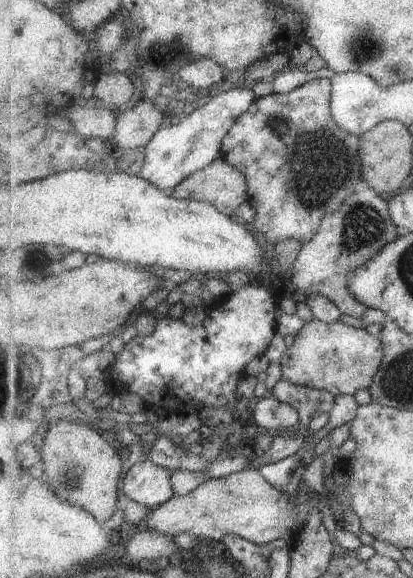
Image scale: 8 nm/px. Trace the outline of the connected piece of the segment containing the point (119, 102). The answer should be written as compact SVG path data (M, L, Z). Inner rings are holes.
M124 72L100 73L95 83L95 98L114 105L115 107L125 107L129 105L135 97L133 83Z

